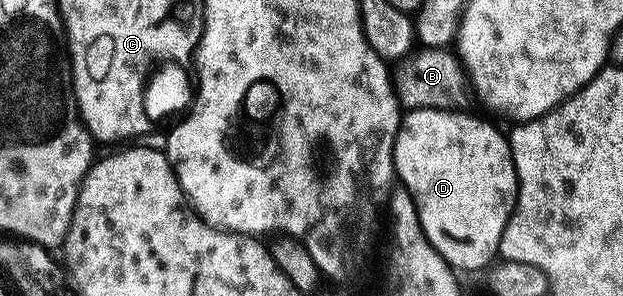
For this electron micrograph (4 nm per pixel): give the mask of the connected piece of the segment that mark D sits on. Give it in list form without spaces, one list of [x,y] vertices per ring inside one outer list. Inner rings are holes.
[[[408,111],[393,138],[393,168],[413,198],[419,224],[439,256],[454,271],[484,271],[498,257],[501,237],[513,215],[517,173],[508,137],[481,118],[457,113],[461,112]]]

